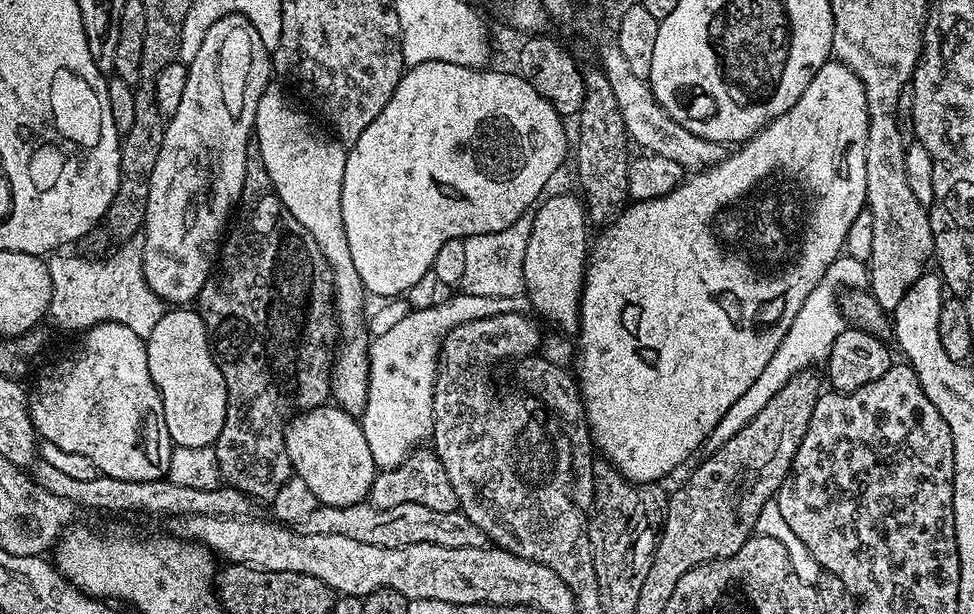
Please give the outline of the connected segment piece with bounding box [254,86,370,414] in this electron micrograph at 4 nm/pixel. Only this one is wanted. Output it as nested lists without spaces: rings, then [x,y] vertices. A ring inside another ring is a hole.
[[[275,86],[265,88],[256,111],[254,144],[260,150],[266,174],[270,174],[270,182],[274,182],[282,206],[286,206],[286,210],[290,210],[290,214],[310,230],[332,271],[338,351],[332,366],[331,399],[344,411],[356,414],[368,402],[370,340],[366,335],[364,312],[366,293],[362,278],[358,278],[358,270],[354,267],[354,258],[350,258],[346,226],[342,226],[342,178],[346,178],[348,148],[335,135],[325,131],[303,107],[300,108],[295,108],[284,97],[282,89]]]

